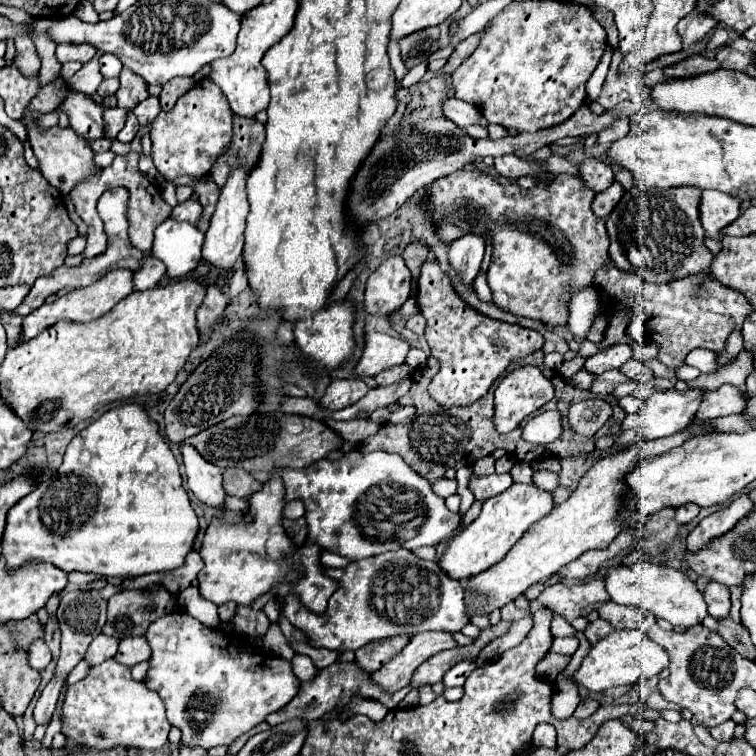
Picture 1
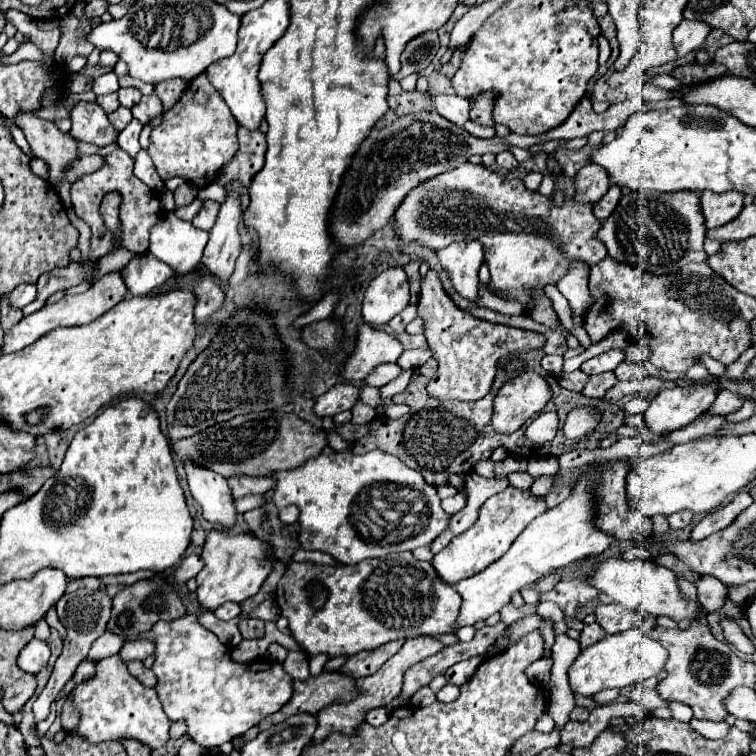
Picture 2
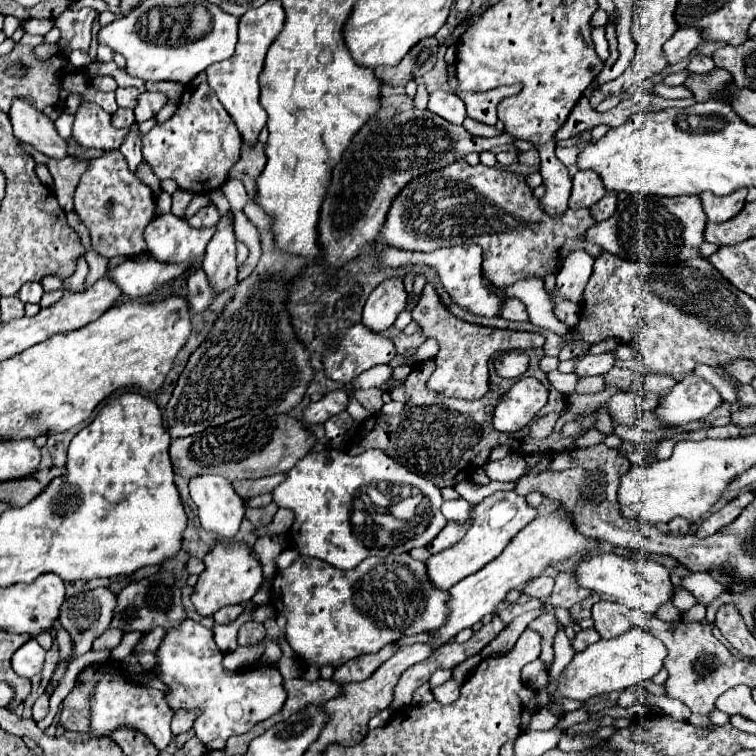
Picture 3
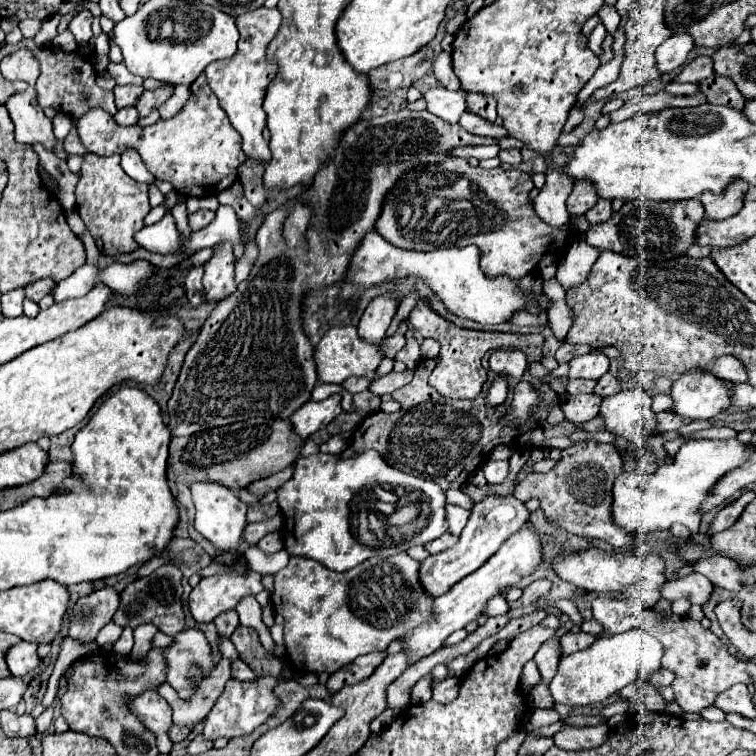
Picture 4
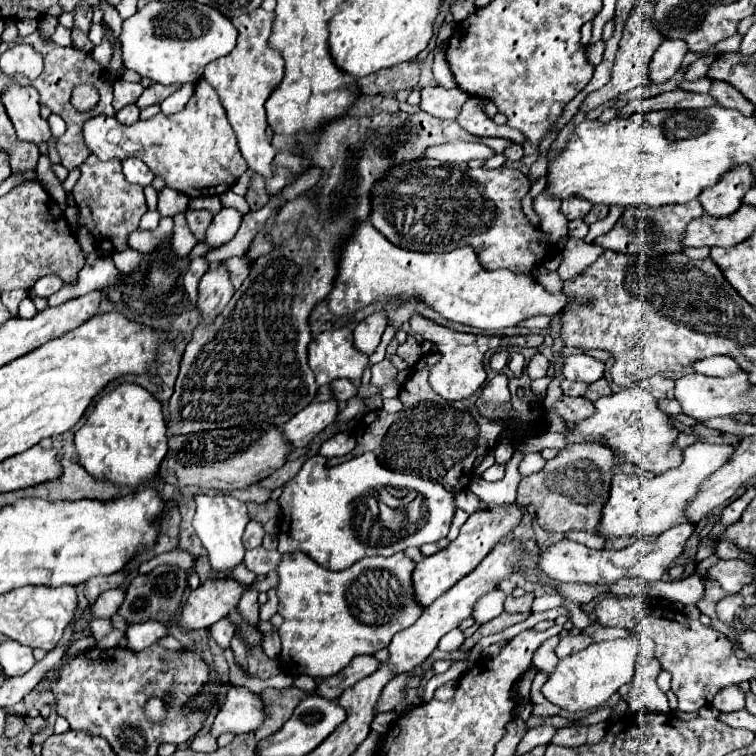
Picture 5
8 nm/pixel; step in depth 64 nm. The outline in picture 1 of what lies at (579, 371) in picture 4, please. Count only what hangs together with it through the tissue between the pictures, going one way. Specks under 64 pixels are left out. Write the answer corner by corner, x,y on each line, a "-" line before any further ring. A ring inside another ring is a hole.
616,344
616,346
610,346
610,348
590,356
584,364
584,370
588,370
590,374
602,374
606,370
620,368
630,358
632,358
632,346
630,344

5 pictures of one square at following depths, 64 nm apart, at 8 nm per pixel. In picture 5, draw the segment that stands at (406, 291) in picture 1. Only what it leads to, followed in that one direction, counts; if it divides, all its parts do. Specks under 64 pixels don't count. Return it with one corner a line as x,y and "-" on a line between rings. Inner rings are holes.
374,312
368,316
364,322
360,322
354,328
354,346
362,354
374,354
374,350
380,344
380,338
386,330
386,314
384,312

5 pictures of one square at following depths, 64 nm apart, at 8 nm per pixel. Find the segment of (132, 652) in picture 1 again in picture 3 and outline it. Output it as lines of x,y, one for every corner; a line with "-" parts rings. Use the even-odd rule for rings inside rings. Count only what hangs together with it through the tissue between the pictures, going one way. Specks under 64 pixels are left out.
154,628
134,650
136,652
156,652
160,648
162,640
164,640
164,630
162,628

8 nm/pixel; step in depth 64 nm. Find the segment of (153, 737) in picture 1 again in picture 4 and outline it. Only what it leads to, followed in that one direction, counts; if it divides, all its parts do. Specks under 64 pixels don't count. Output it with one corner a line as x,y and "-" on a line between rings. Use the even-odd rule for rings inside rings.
144,692
142,696
136,696
128,702
128,708
138,714
138,718
156,734
156,744
160,754
170,754
172,742
166,734
166,728
172,724
172,708
168,702
156,692

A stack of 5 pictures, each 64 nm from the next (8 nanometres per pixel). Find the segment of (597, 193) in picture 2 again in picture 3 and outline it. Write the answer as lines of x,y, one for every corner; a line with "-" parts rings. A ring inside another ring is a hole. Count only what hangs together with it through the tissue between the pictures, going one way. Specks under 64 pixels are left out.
592,170
574,174
574,188
570,194
570,208
590,208
606,194
604,186
600,186
600,178
592,174

